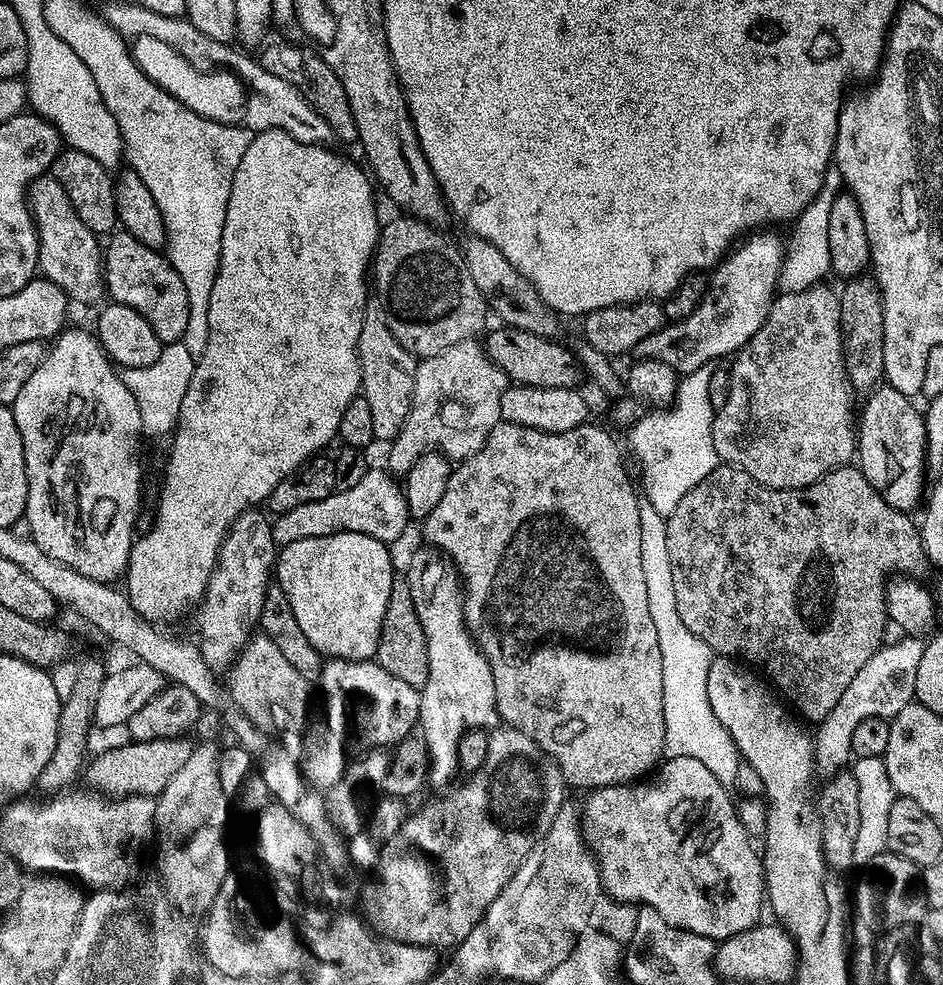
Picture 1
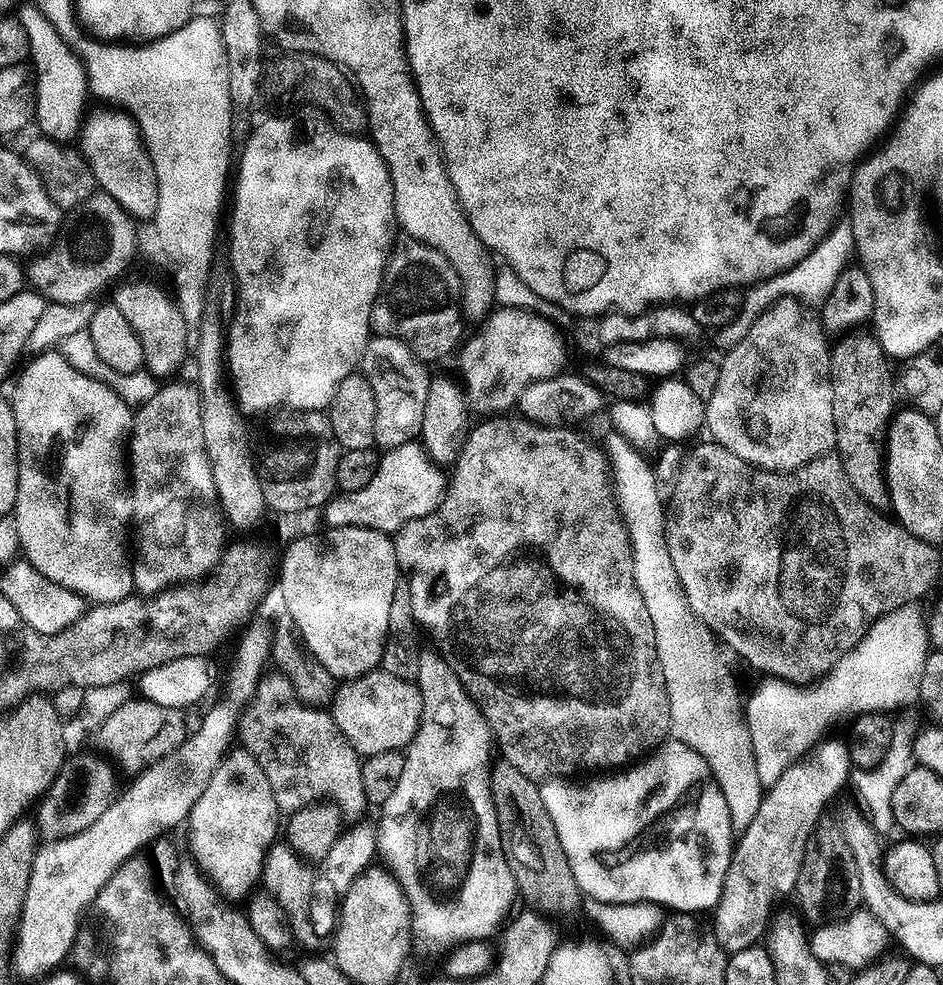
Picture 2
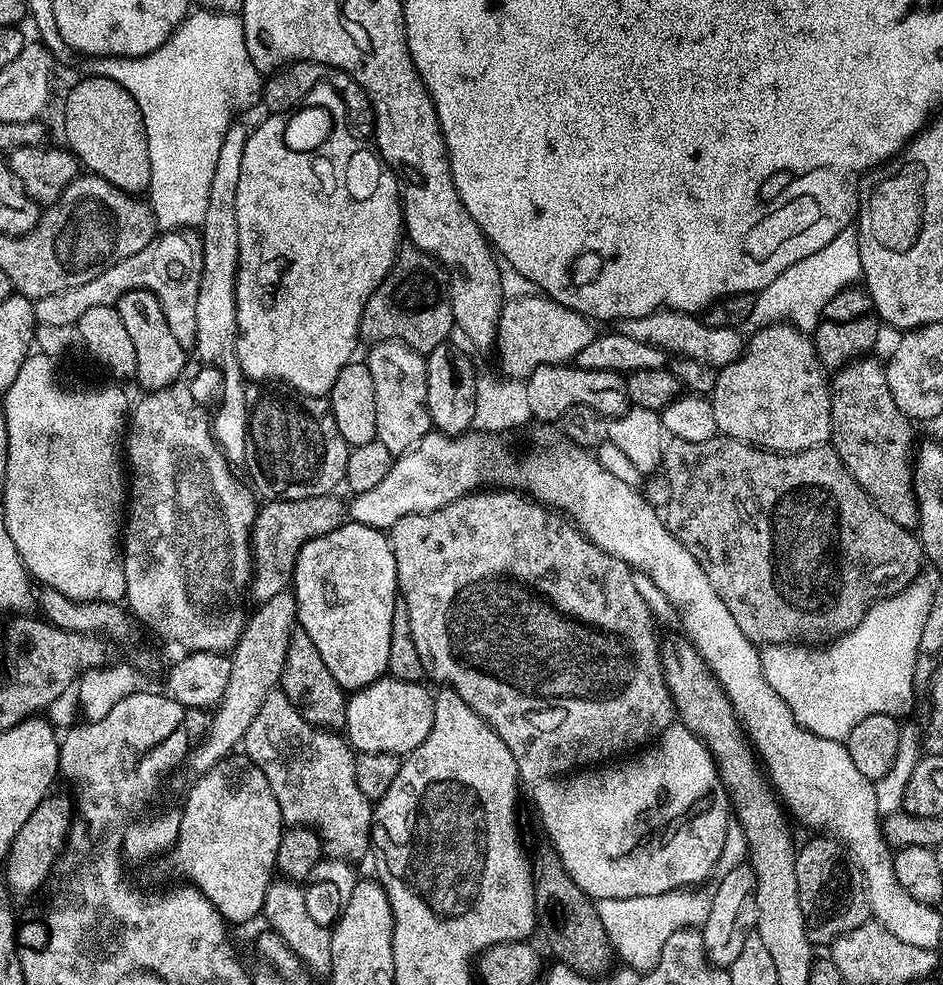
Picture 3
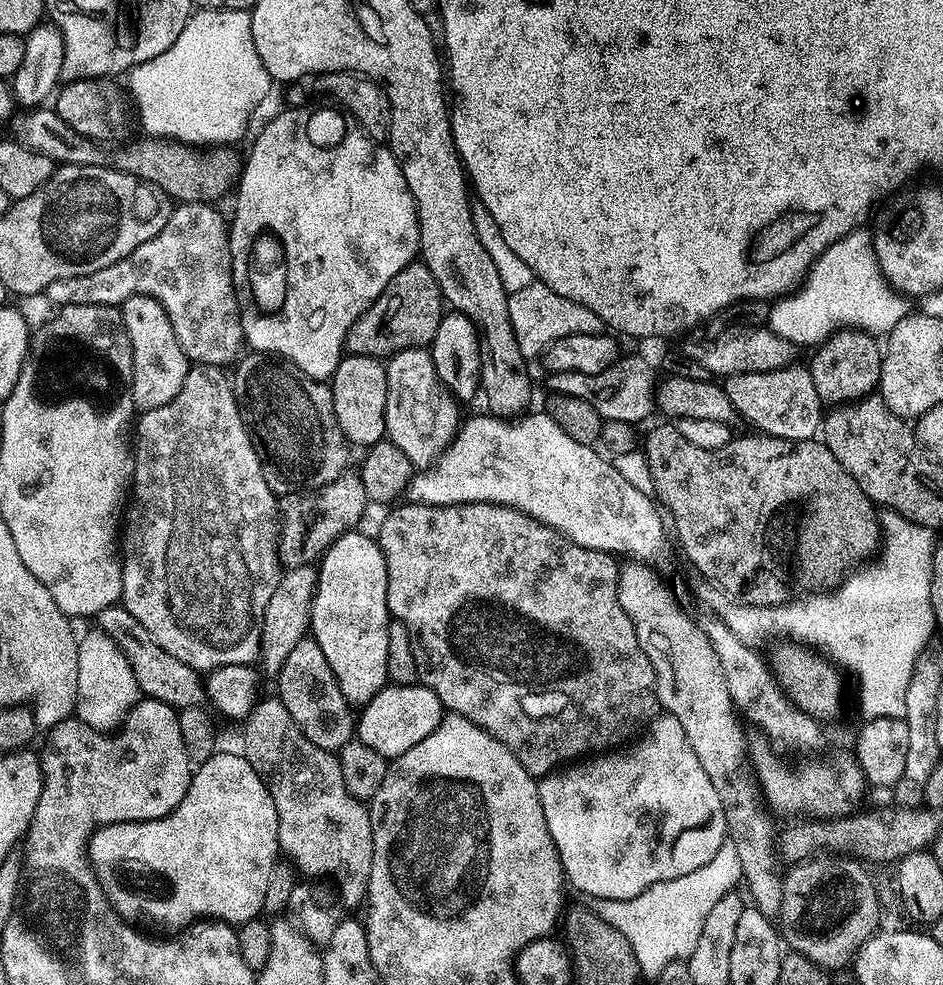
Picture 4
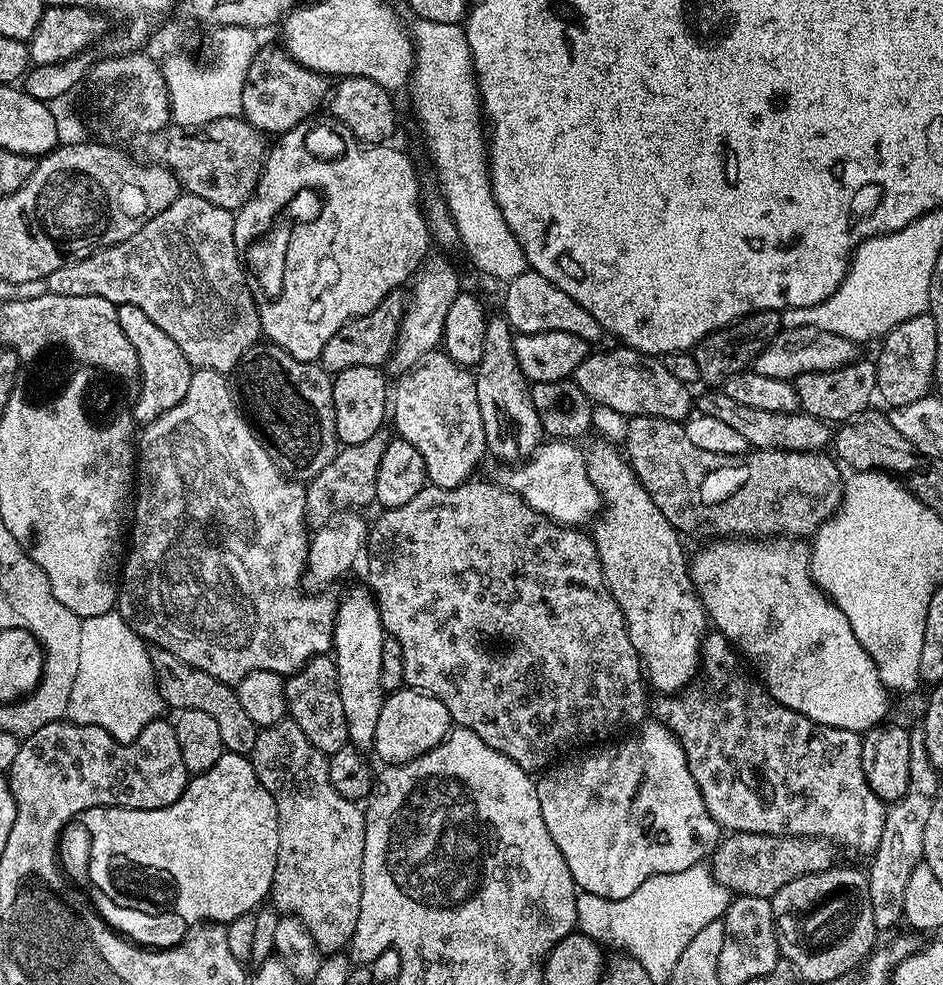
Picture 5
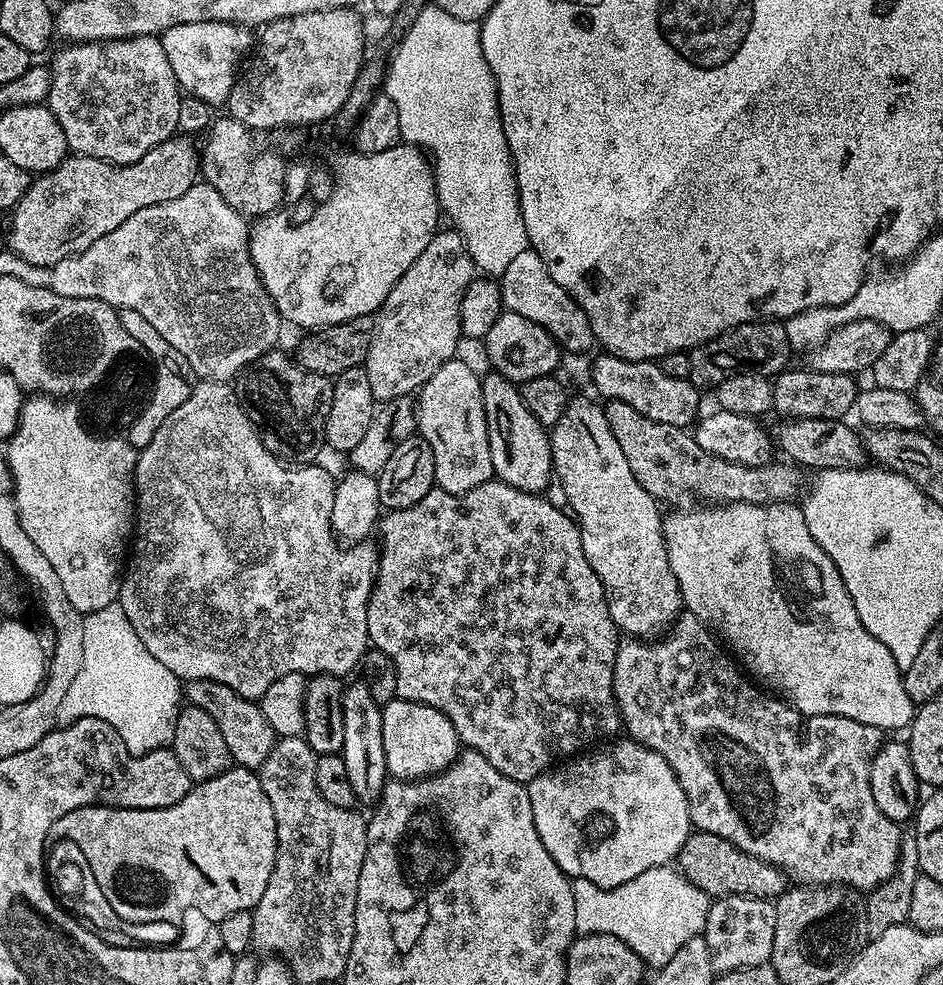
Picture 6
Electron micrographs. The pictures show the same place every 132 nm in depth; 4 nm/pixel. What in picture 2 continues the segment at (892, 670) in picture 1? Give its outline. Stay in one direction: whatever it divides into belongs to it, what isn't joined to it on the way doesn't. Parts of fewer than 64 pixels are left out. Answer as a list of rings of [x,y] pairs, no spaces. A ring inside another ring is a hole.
[[[825,738],[801,760],[795,760],[786,770],[786,774],[782,774],[782,778],[778,778],[778,782],[774,782],[774,786],[765,791],[758,806],[758,814],[754,814],[754,822],[750,822],[750,826],[746,826],[746,830],[739,833],[735,841],[730,870],[723,885],[724,890],[714,909],[714,931],[725,952],[731,954],[738,950],[746,950],[759,945],[765,939],[774,916],[772,903],[775,902],[776,895],[783,888],[795,889],[808,839],[812,837],[812,831],[816,829],[820,817],[825,815],[827,808],[824,807],[839,794],[843,784],[845,787],[849,783],[852,771],[852,759],[848,753],[847,743],[843,739]]]

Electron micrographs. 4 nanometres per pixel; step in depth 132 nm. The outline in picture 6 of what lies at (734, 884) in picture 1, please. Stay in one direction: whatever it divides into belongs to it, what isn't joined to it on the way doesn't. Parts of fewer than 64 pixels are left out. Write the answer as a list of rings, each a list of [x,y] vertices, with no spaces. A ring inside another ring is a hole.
[[[616,738],[611,742],[601,743],[595,750],[581,751],[575,758],[569,759],[567,762],[557,763],[547,772],[538,774],[526,785],[530,794],[530,806],[534,810],[534,826],[538,830],[538,838],[542,838],[542,846],[546,846],[546,850],[550,850],[550,858],[554,858],[554,862],[558,862],[558,866],[568,877],[577,880],[589,880],[599,888],[617,888],[634,878],[638,878],[638,874],[646,874],[646,870],[671,865],[679,857],[686,838],[692,835],[694,831],[688,809],[688,799],[674,774],[674,770],[670,770],[666,758],[662,758],[662,754],[650,750],[645,744],[633,743],[632,748],[622,748],[619,740]]]

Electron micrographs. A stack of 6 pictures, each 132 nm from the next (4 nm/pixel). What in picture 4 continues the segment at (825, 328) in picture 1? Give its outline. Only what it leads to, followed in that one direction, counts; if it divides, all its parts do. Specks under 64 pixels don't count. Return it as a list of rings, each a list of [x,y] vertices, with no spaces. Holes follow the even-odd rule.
[[[789,366],[758,374],[738,374],[727,377],[722,386],[726,390],[726,398],[734,402],[734,410],[738,410],[741,419],[750,420],[756,427],[753,429],[765,436],[810,440],[821,431],[822,405],[807,367]]]

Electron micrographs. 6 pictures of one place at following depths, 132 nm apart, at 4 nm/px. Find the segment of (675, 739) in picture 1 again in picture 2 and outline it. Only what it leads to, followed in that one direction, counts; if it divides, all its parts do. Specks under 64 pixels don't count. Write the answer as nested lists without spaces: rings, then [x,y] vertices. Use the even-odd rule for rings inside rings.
[[[615,430],[606,441],[606,455],[612,466],[616,503],[620,505],[620,515],[628,528],[628,537],[632,543],[634,578],[638,582],[642,602],[646,602],[646,610],[650,610],[650,622],[654,622],[658,662],[666,682],[666,694],[670,698],[671,735],[690,746],[690,750],[694,750],[706,762],[706,766],[712,771],[712,777],[722,790],[722,798],[726,798],[733,833],[739,834],[746,830],[746,826],[750,826],[750,822],[754,822],[754,814],[758,814],[758,806],[766,791],[762,782],[758,782],[758,766],[754,762],[754,750],[748,733],[746,712],[742,707],[742,696],[740,700],[740,692],[736,689],[736,682],[727,662],[724,661],[725,653],[717,637],[712,629],[707,628],[693,614],[682,582],[678,578],[678,570],[674,570],[674,561],[670,558],[670,550],[664,537],[666,500],[665,497],[660,497],[661,485],[658,483],[657,469],[652,464],[648,465],[649,457],[645,453],[639,452],[624,435]]]

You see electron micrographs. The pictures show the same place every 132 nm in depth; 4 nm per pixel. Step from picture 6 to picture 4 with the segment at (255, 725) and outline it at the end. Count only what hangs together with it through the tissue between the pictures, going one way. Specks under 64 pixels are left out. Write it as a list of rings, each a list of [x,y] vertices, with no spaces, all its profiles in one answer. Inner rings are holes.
[[[113,606],[100,612],[98,623],[99,629],[111,636],[112,641],[124,651],[124,657],[134,670],[140,691],[147,699],[166,702],[177,710],[198,708],[205,703],[205,681],[201,673],[186,666],[186,662],[178,662],[174,654],[166,654],[166,650],[162,650],[162,646],[158,646],[154,638],[150,638],[150,634],[142,626],[142,622],[134,618],[134,614],[130,614],[122,606]]]

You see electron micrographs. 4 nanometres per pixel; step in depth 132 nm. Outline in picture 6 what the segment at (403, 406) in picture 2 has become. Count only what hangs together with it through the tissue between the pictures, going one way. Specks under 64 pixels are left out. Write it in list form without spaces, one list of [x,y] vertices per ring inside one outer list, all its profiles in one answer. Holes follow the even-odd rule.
[[[461,358],[447,360],[418,390],[416,431],[434,450],[435,487],[450,494],[466,494],[474,486],[493,479],[490,438],[486,426],[486,410],[480,389],[481,373],[476,373]]]

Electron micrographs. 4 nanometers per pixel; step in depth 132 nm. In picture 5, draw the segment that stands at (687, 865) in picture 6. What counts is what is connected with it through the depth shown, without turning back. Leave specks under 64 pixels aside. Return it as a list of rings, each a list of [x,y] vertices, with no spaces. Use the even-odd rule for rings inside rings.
[[[733,832],[725,835],[712,851],[710,871],[729,893],[771,898],[778,890],[782,890],[782,886],[786,886],[786,882],[794,882],[794,878],[833,867],[837,863],[835,851],[837,849],[820,836],[771,836]]]

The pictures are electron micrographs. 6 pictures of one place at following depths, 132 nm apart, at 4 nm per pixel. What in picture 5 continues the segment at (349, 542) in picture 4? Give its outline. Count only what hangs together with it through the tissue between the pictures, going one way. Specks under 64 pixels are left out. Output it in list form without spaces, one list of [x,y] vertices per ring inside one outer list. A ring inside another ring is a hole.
[[[367,587],[352,588],[339,601],[336,625],[332,631],[334,659],[338,670],[338,694],[342,694],[342,710],[346,713],[348,743],[368,750],[376,743],[378,714],[386,693],[382,690],[382,642],[385,638],[380,611]]]

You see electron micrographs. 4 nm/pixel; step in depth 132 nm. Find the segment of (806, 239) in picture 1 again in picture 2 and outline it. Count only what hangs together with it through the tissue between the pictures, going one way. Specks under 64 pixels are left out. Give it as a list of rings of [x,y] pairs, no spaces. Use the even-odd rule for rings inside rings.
[[[837,219],[836,223],[832,225],[832,229],[822,238],[822,242],[818,242],[818,246],[814,246],[814,250],[810,250],[810,254],[806,254],[806,258],[802,258],[797,264],[778,273],[777,276],[751,285],[743,293],[744,301],[734,318],[734,322],[726,322],[726,326],[715,329],[711,333],[712,344],[717,348],[717,353],[723,354],[734,350],[734,346],[738,346],[738,342],[742,342],[742,338],[746,338],[750,326],[754,326],[754,322],[760,315],[775,300],[780,300],[783,296],[790,296],[794,300],[807,302],[812,306],[819,305],[828,297],[830,290],[834,290],[834,282],[838,282],[838,274],[849,263],[853,252],[851,219]]]

